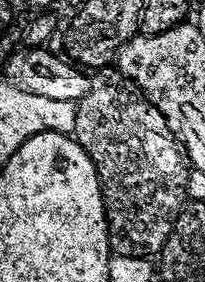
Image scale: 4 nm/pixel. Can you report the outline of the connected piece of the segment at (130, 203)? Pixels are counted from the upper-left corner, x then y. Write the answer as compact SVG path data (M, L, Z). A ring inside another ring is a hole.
M95 72L90 75L91 90L79 99L73 137L91 158L103 189L103 211L107 213L107 242L112 255L154 259L162 251L175 227L175 217L188 201L189 159L172 134L165 116L161 116L136 82L118 72Z

